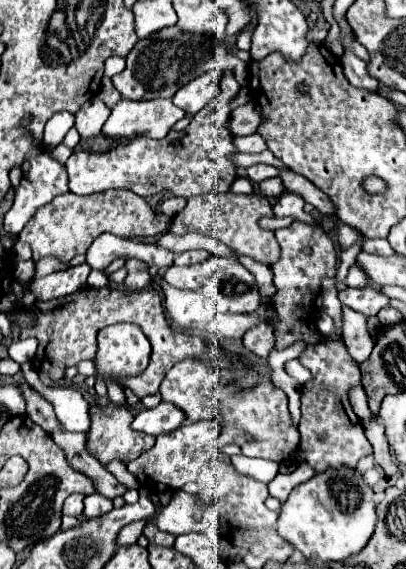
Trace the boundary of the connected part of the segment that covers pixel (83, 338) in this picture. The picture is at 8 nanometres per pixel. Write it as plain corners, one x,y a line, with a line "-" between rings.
107,286
107,288
83,288
81,292
73,292
63,298
53,300
37,300
31,308
35,314
35,322
29,328
23,328
19,338
35,338
39,342
39,348
33,356
33,368
37,372
47,372
51,380
61,380
65,376
65,368
77,366
81,360
95,360
97,354
97,332
105,326
119,324
119,322
131,322
137,324
143,334
151,342
151,362
149,366
131,378
121,380
123,388
131,388
139,398
155,394
169,372
169,368
183,360
193,358
197,354
205,354
207,344
197,334
185,334
183,330
171,328
161,296
155,290
137,292
137,290
125,290
119,286

